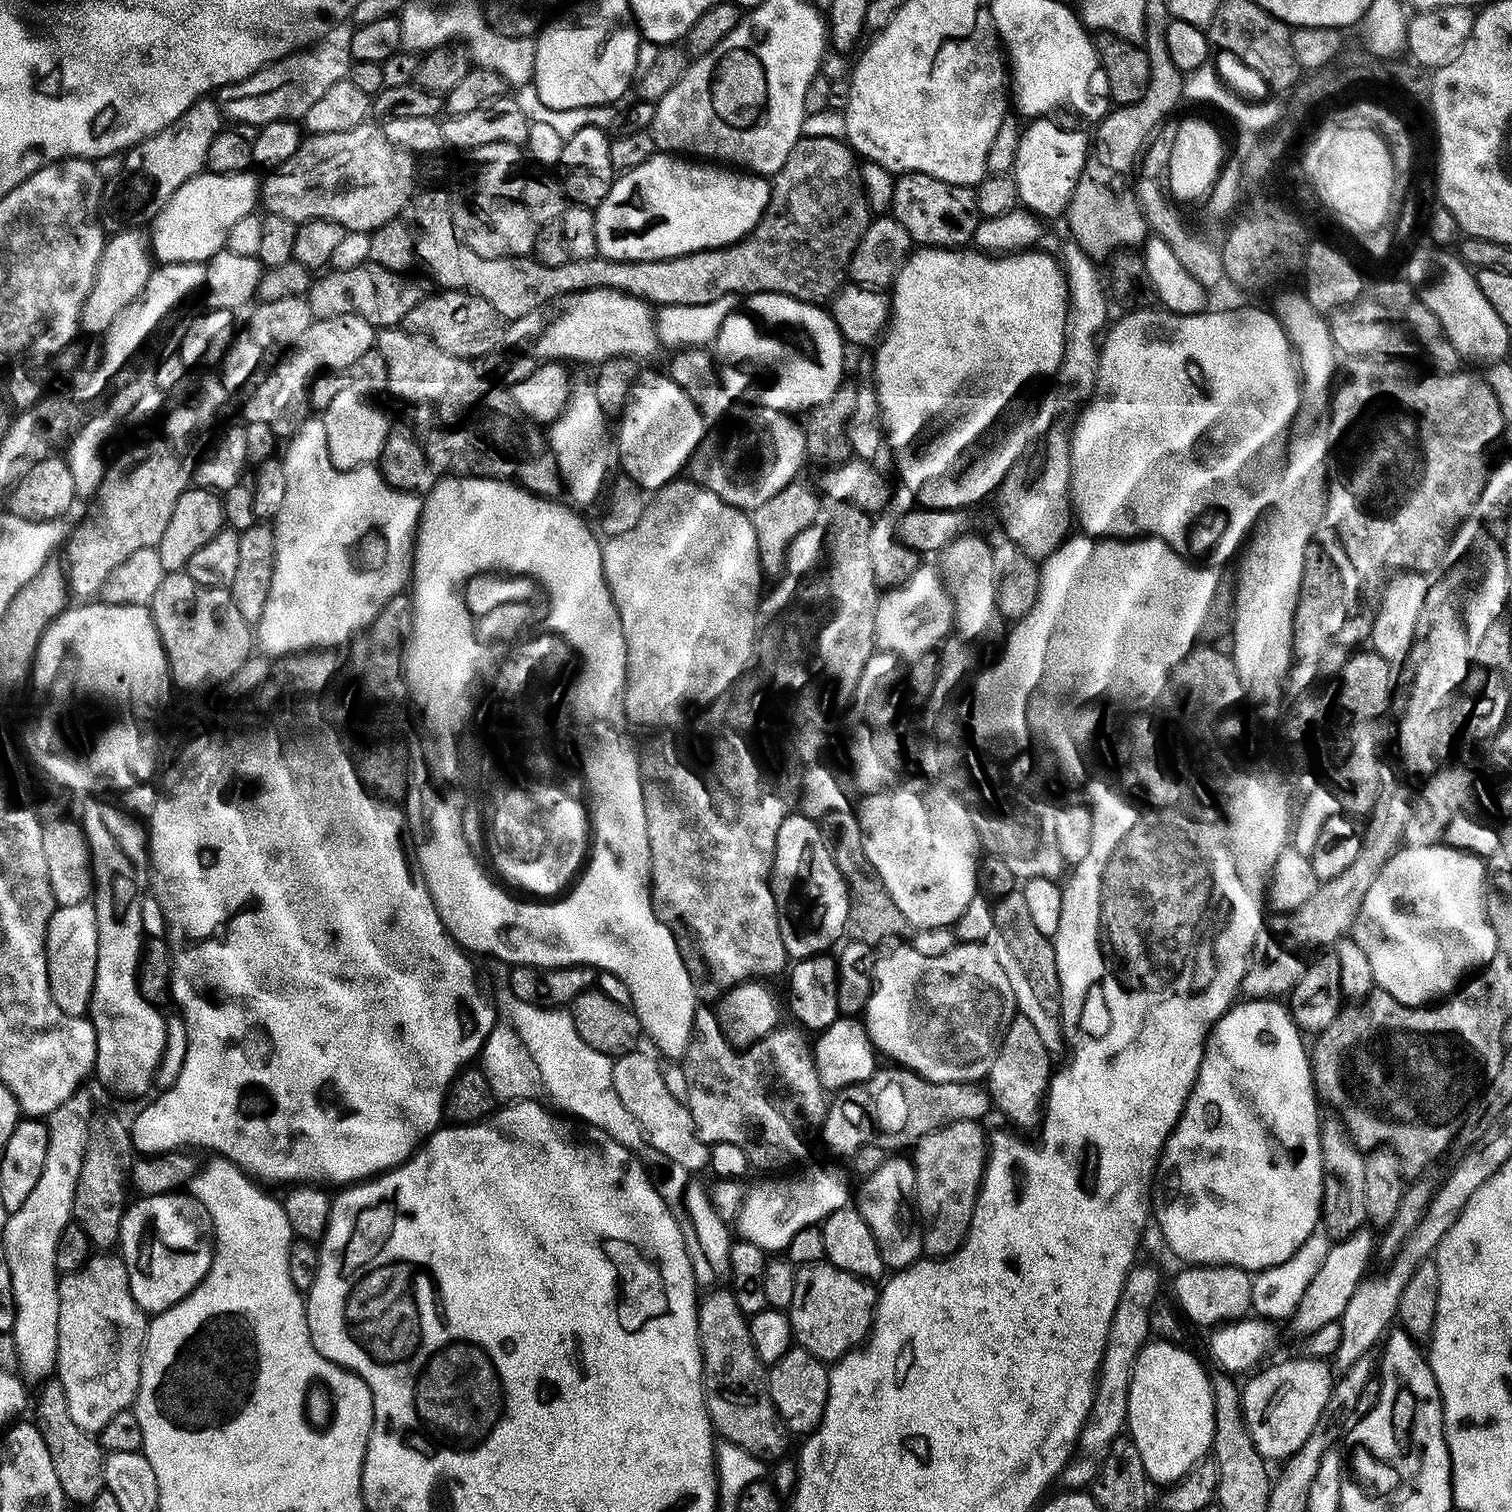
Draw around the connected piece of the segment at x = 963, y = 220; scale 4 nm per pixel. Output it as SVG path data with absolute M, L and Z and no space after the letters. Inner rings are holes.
M906 172L895 177L892 185L890 215L908 231L909 237L920 246L964 246L973 239L978 223L976 192L966 184L947 184L930 174Z

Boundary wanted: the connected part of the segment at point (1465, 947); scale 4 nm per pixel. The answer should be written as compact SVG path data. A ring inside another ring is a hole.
M1441 842L1426 846L1409 844L1396 851L1374 886L1370 886L1354 925L1355 942L1362 946L1370 961L1375 987L1411 1008L1431 1005L1455 992L1469 973L1488 964L1494 954L1496 935L1490 919L1488 892L1489 869L1471 850L1463 852Z

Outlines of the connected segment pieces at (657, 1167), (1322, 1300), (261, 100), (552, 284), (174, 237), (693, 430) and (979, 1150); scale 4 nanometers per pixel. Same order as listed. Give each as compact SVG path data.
M507 986L501 987L500 996L501 1000L496 1004L500 1017L492 1033L484 1040L478 1064L479 1071L484 1073L489 1093L497 1101L504 1100L500 1102L535 1100L553 1113L602 1130L602 1134L614 1138L618 1146L626 1146L626 1150L630 1150L640 1161L658 1194L669 1206L679 1205L686 1173L683 1168L670 1162L666 1154L650 1146L638 1122L634 1122L622 1102L618 1102L610 1079L612 1060L578 1038L567 1011L556 1006L528 1004L512 995Z
M1361 1226L1349 1236L1337 1239L1326 1254L1326 1258L1322 1258L1290 1320L1290 1323L1302 1332L1301 1334L1312 1333L1321 1329L1326 1323L1339 1321L1343 1316L1346 1302L1352 1297L1362 1277L1369 1271L1368 1259L1374 1256L1374 1236L1372 1240L1367 1230L1369 1231L1367 1227Z
M316 42L307 48L291 52L289 56L260 68L253 76L247 76L233 84L219 89L215 93L214 103L220 110L221 117L237 120L240 124L259 126L275 120L299 121L334 86L334 82L347 80L348 72L354 63L352 53L343 43L328 44Z
M804 136L794 146L794 150L786 158L786 162L778 169L771 177L770 187L768 189L768 204L764 208L764 213L760 216L760 220L744 235L741 240L734 241L733 244L726 244L722 248L706 248L702 252L691 252L685 256L673 256L666 260L605 260L603 258L593 258L591 260L577 260L569 258L569 260L562 266L542 266L534 258L528 256L503 256L502 258L482 258L482 254L474 254L474 250L469 248L460 241L460 236L456 233L456 228L452 224L452 217L447 211L444 212L438 205L432 201L432 196L428 192L424 192L420 197L415 197L414 203L407 209L405 218L397 218L386 222L381 228L375 229L371 233L372 241L370 242L370 260L373 264L380 264L383 268L389 268L391 272L399 272L401 274L408 274L416 263L420 263L434 279L437 280L441 289L445 288L463 288L466 292L477 292L482 298L486 298L486 302L490 302L490 306L494 306L494 310L508 322L522 318L530 313L536 307L542 306L544 303L550 302L552 299L558 298L560 295L570 294L571 292L585 292L591 288L609 288L614 292L625 292L627 296L637 296L638 299L647 302L652 306L663 306L671 304L702 304L710 303L712 300L718 299L723 293L737 293L737 294L755 294L758 292L777 292L783 296L792 296L796 300L803 300L805 302L822 302L818 300L827 301L830 296L828 287L836 280L836 271L841 271L842 256L840 260L840 248L844 254L851 253L855 248L857 242L860 241L860 236L868 227L870 221L873 219L874 212L868 202L868 196L864 193L864 179L860 176L860 169L862 167L861 161L858 159L857 153L852 151L851 144L845 142L841 138L830 138L829 136Z
M249 170L223 176L217 172L201 171L190 177L155 213L150 232L150 252L165 264L198 264L206 262L227 245L230 226L238 218L253 215L258 204L258 176Z
M663 371L648 372L645 376L643 373L637 379L629 392L624 411L618 416L618 422L620 433L615 433L614 448L618 458L620 454L620 464L624 467L621 468L623 475L638 482L645 490L659 490L673 483L679 477L676 475L691 462L692 455L699 450L706 429L706 423L695 408L694 402Z
M975 1120L954 1122L920 1137L911 1149L911 1187L916 1187L916 1212L924 1223L922 1248L929 1257L943 1258L961 1243L986 1159L986 1136Z

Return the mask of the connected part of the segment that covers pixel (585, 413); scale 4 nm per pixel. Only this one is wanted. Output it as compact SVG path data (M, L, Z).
M586 381L577 385L575 383L569 389L567 404L563 408L562 414L559 415L555 422L549 425L546 432L546 443L557 462L563 485L567 493L569 494L570 492L574 500L572 502L579 507L586 506L589 502L594 502L599 498L600 490L603 488L604 480L610 470L610 456L612 455L613 457L614 450L612 436L610 432L608 434L606 423L608 423L608 418L600 408L593 385Z

